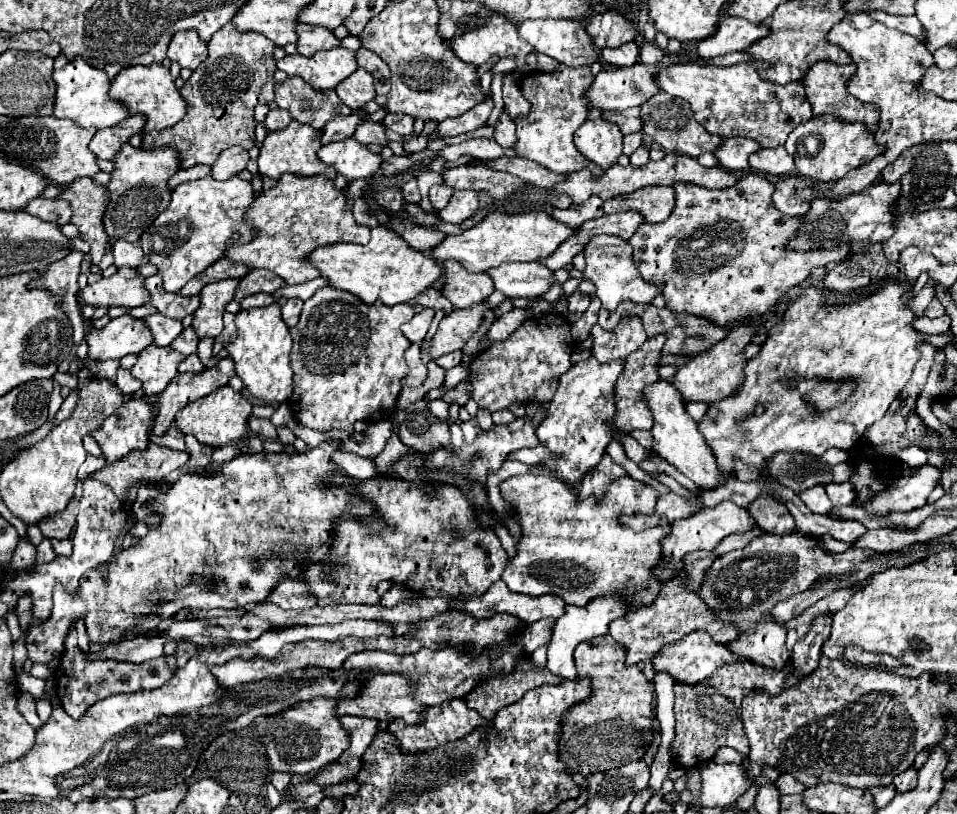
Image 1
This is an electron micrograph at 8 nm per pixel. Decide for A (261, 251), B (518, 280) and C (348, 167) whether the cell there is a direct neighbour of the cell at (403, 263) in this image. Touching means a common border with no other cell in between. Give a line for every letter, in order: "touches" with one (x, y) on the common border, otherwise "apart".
A: touches (332, 244)
B: apart
C: apart

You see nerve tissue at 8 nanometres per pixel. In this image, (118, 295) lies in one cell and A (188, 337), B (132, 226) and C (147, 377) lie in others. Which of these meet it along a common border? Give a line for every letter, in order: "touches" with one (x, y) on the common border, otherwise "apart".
A: apart
B: apart
C: apart

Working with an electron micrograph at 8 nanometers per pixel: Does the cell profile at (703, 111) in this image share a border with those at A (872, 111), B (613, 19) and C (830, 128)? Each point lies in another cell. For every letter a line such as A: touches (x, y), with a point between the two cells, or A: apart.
A: touches (806, 97)
B: apart
C: touches (794, 128)

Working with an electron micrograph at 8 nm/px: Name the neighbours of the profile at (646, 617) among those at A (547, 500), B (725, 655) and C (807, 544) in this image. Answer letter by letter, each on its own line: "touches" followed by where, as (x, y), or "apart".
A: touches (651, 603)
B: touches (688, 634)
C: touches (719, 617)

